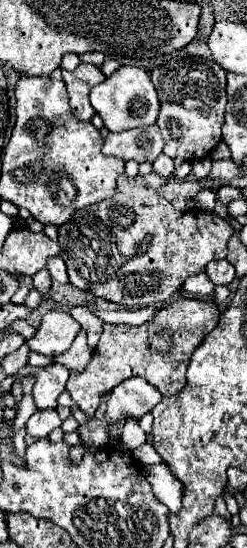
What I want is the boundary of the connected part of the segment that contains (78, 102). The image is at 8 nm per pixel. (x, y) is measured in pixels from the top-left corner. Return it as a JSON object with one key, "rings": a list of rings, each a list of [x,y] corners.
{"rings":[[[81,63],[75,71],[63,69],[63,81],[69,91],[69,105],[73,115],[79,121],[91,121],[95,111],[89,103],[89,91],[91,87],[105,81],[105,75],[101,73],[101,69],[91,63]]]}

